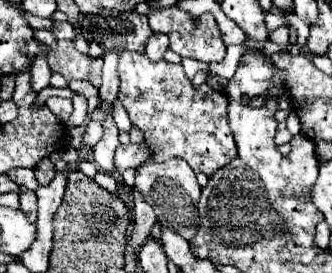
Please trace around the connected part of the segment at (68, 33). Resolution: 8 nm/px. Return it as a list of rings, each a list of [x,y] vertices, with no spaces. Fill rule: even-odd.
[[[54,21],[54,37],[58,39],[58,47],[54,51],[48,49],[48,63],[52,71],[58,71],[66,81],[88,79],[94,85],[100,85],[102,57],[90,59],[88,55],[82,55],[74,45],[74,35],[76,31],[70,23]]]

